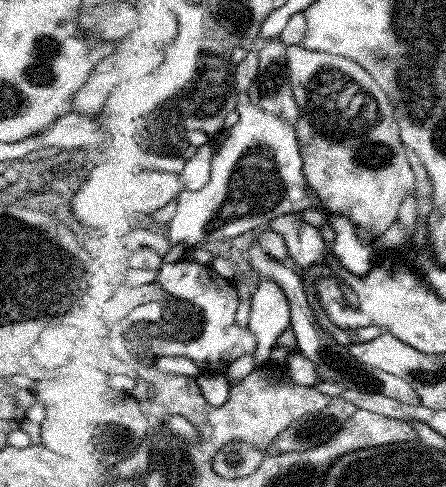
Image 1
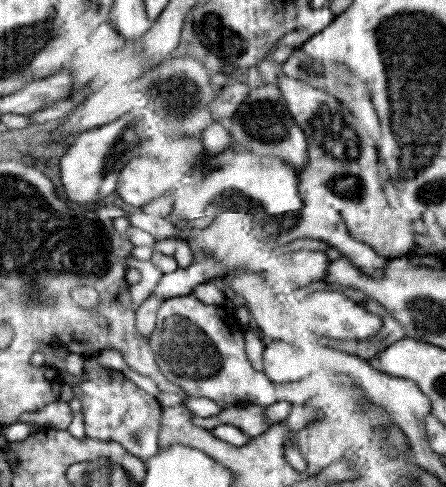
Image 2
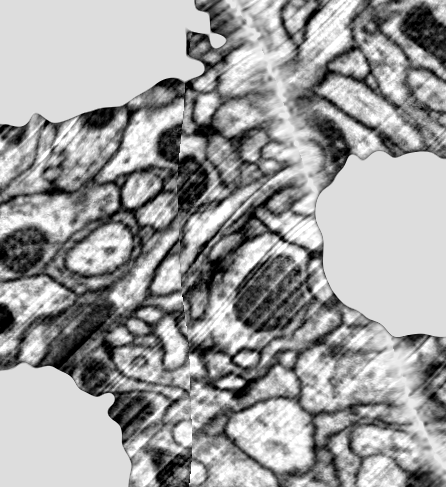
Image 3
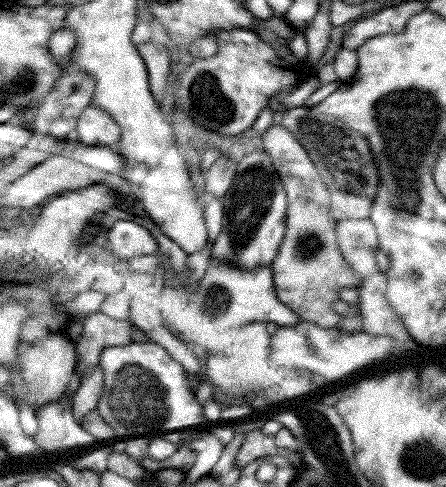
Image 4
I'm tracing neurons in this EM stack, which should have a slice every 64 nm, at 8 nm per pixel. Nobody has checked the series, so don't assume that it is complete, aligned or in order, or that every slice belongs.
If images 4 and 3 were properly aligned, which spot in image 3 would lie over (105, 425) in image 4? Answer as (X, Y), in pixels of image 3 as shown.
(309, 322)

